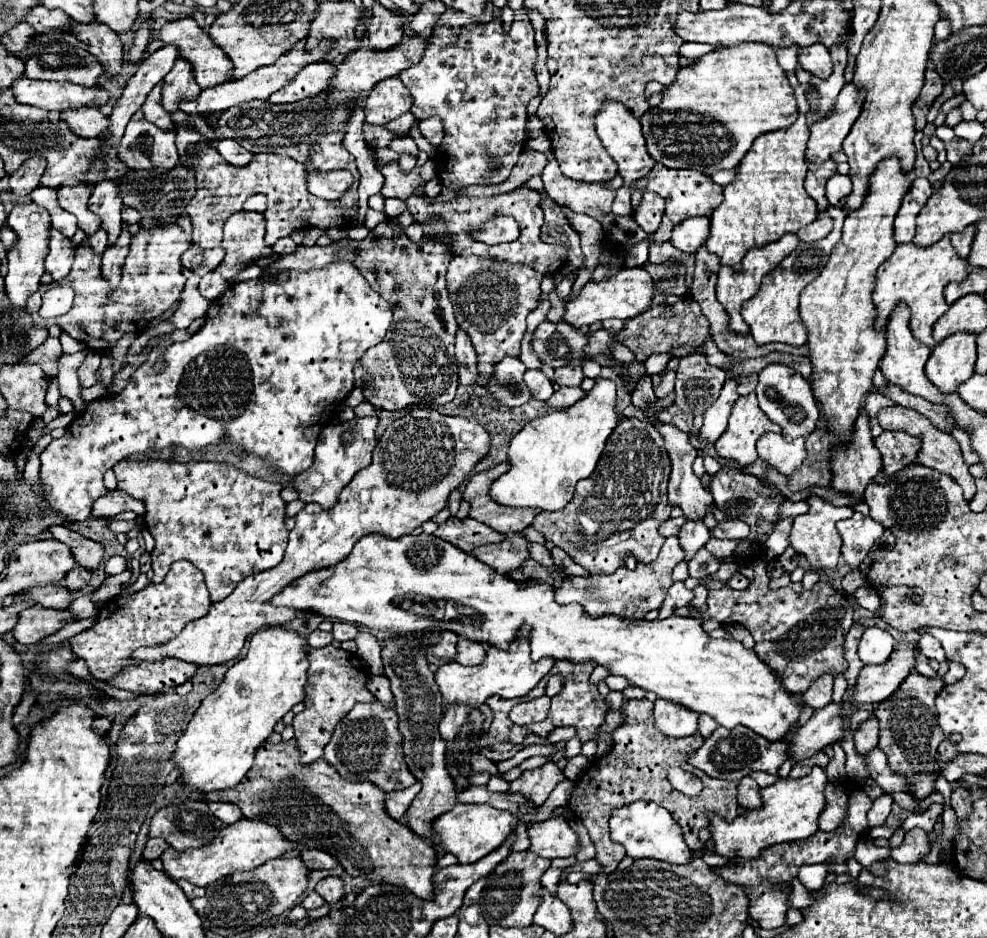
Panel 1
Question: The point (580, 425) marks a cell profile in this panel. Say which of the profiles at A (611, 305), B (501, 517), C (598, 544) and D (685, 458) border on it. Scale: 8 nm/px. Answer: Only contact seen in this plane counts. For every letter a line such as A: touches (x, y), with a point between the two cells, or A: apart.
A: apart
B: touches (500, 503)
C: touches (586, 477)
D: apart

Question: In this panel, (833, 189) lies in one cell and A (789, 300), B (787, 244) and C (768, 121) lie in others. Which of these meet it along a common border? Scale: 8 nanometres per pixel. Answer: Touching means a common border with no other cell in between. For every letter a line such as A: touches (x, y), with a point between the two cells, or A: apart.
A: touches (836, 204)
B: apart
C: apart

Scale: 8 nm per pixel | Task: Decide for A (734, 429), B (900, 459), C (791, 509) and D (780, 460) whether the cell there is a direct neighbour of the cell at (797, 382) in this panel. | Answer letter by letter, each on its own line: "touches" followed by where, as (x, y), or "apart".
A: touches (765, 413)
B: apart
C: apart
D: touches (790, 440)

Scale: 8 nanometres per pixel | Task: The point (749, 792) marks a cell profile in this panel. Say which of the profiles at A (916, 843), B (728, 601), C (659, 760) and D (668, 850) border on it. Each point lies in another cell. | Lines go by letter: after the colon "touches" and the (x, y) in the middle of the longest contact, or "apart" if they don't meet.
A: apart
B: apart
C: touches (736, 796)
D: apart

